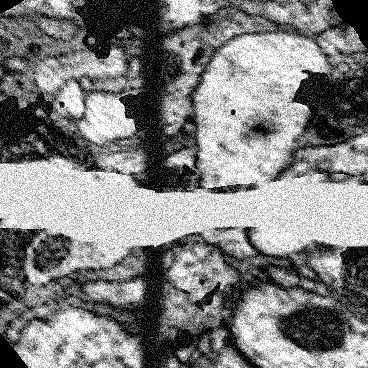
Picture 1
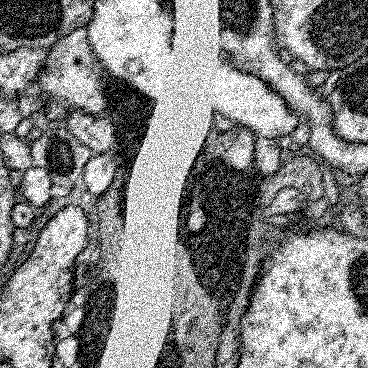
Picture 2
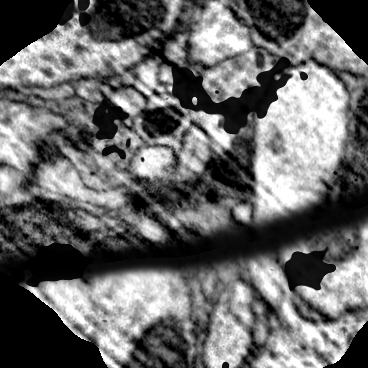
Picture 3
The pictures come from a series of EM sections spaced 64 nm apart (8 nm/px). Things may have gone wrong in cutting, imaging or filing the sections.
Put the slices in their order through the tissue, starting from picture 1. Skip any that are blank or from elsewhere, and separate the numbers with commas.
1, 3, 2

